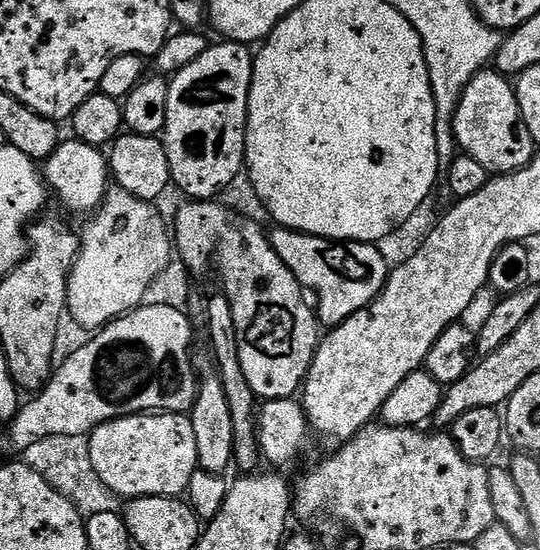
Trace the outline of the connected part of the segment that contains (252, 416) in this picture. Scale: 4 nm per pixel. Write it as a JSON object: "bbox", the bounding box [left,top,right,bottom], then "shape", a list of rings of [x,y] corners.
{"bbox":[205,293,260,469],"shape":[[[215,293],[214,296],[205,300],[206,335],[210,338],[210,351],[214,354],[216,370],[220,381],[223,383],[224,394],[228,399],[229,412],[232,415],[234,426],[234,455],[235,464],[246,467],[242,469],[254,469],[260,463],[258,449],[258,420],[256,418],[256,396],[252,385],[248,385],[248,377],[244,377],[244,369],[240,369],[240,353],[236,341],[236,329],[230,316],[230,306],[225,295]]]}

